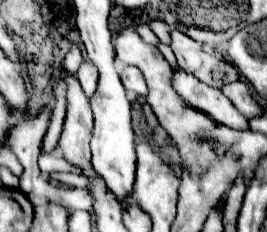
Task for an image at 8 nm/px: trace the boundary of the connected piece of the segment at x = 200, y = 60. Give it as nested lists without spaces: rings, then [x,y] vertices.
[[[174,31],[170,47],[172,47],[182,71],[188,71],[202,83],[208,83],[208,85],[216,83],[210,77],[210,71],[214,65],[218,65],[218,55],[214,53],[214,49],[210,45],[198,43],[198,41],[190,39],[188,35]]]

